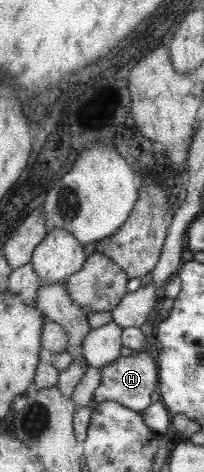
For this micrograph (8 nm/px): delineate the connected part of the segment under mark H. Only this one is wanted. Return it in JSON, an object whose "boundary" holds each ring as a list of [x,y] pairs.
{"boundary":[[[145,351],[131,356],[119,356],[111,364],[100,369],[102,381],[94,394],[94,404],[103,401],[117,401],[137,412],[144,411],[151,405],[151,394],[157,388],[157,366],[153,358]]]}

